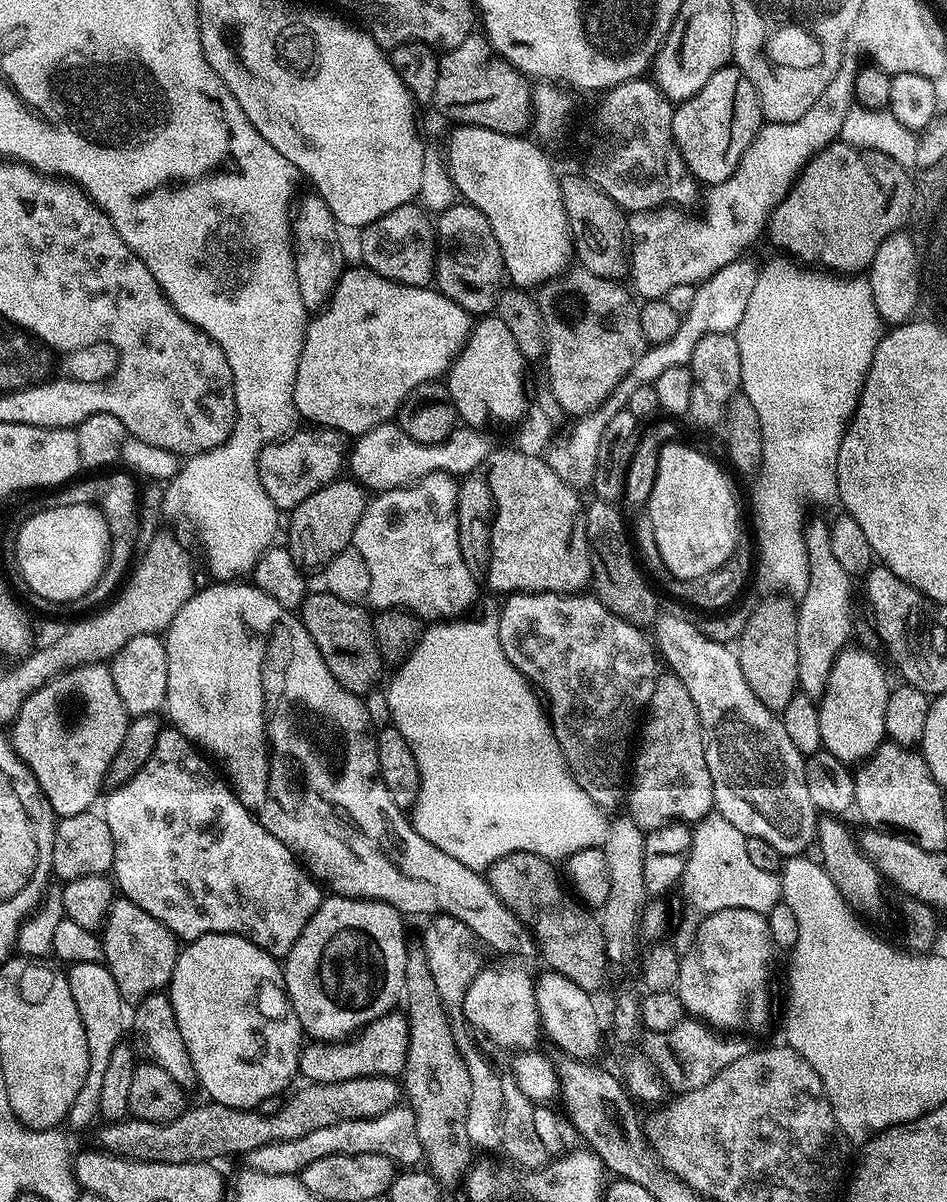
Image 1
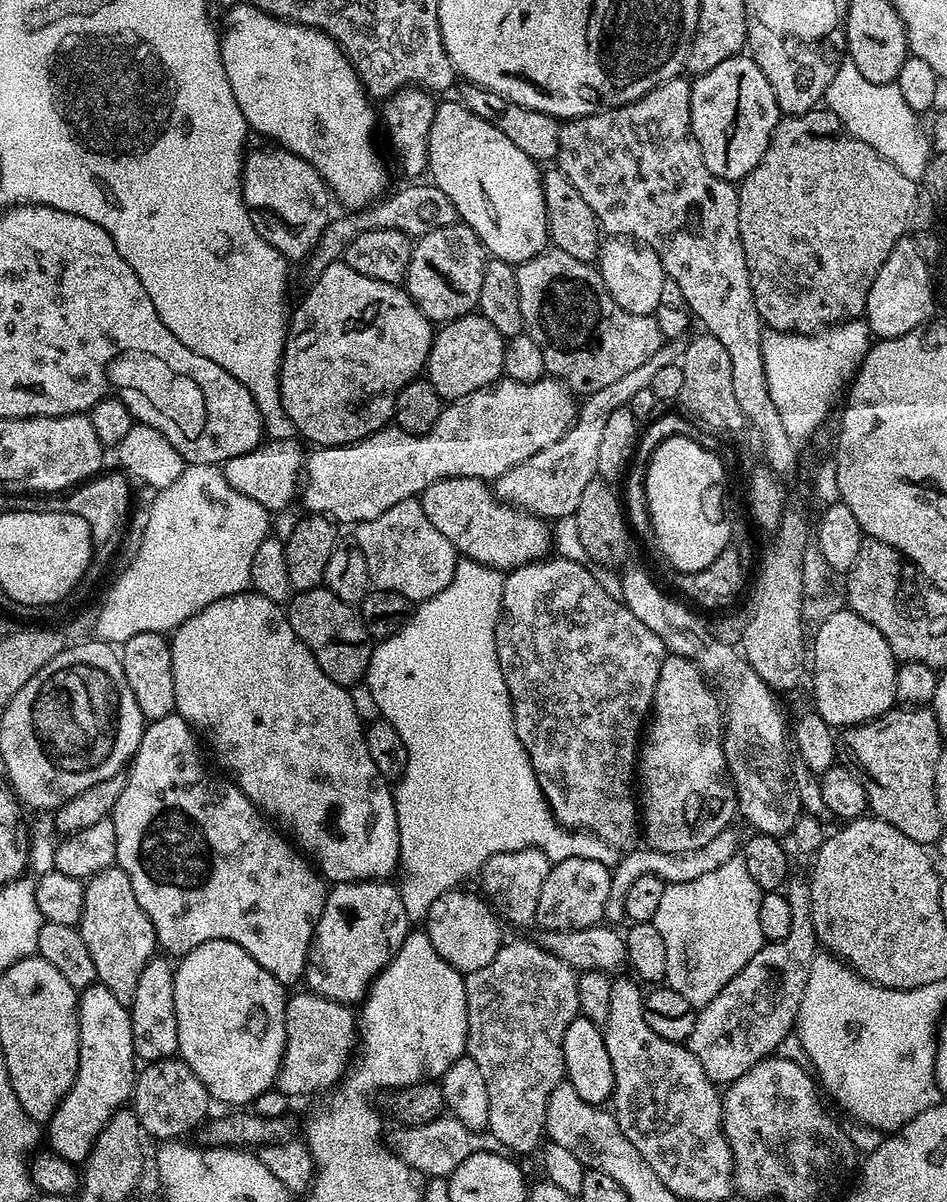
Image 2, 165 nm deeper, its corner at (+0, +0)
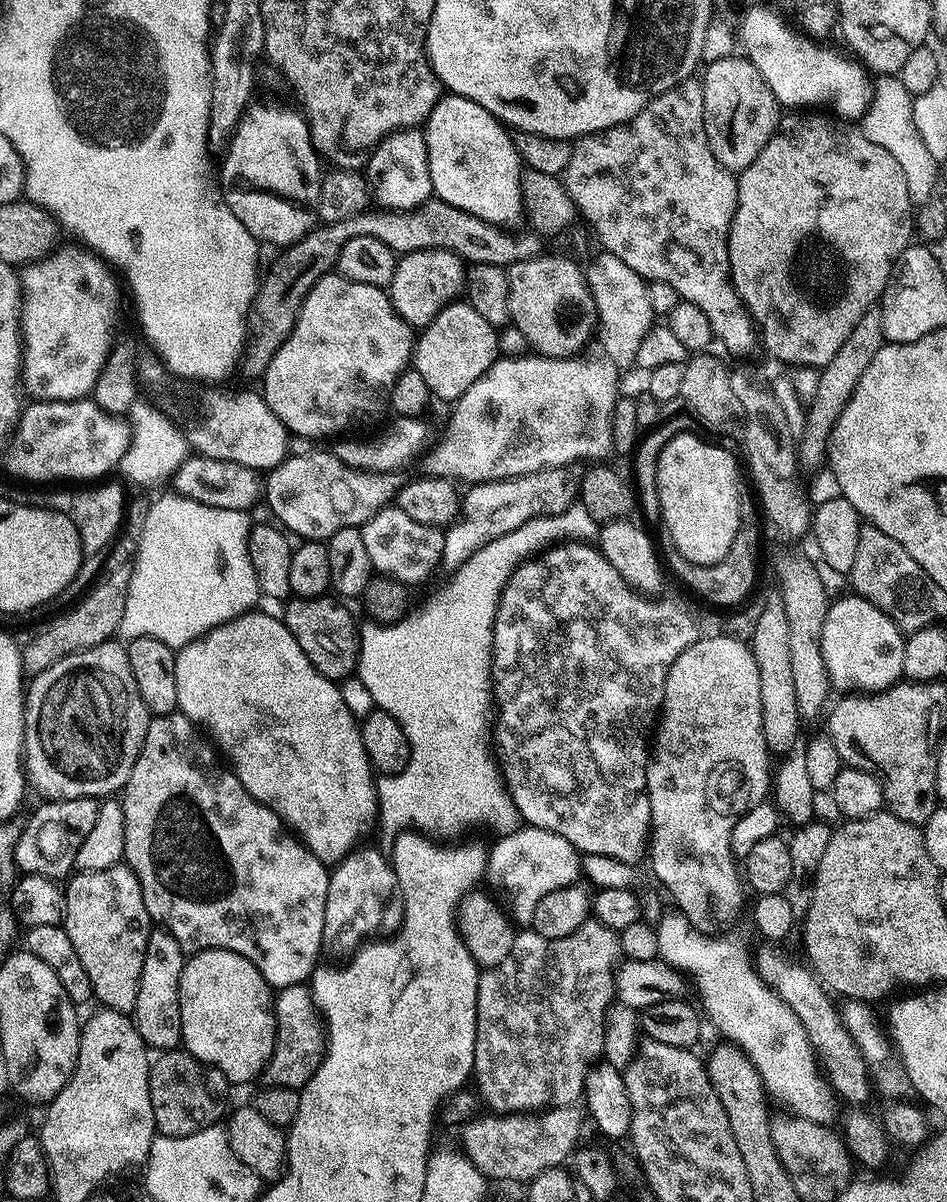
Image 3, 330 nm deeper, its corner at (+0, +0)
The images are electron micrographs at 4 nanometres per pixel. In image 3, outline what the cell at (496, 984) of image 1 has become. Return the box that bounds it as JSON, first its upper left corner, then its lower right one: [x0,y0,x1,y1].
[474,918,622,1114]

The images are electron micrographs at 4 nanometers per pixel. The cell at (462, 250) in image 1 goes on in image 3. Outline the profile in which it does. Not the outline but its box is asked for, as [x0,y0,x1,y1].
[386,248,466,330]

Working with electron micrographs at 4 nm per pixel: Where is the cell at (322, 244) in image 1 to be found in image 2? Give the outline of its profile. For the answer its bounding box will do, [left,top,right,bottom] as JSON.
[240,146,330,262]

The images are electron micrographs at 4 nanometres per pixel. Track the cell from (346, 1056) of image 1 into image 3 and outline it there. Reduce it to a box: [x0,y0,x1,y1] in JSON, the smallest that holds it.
[262,983,326,1088]

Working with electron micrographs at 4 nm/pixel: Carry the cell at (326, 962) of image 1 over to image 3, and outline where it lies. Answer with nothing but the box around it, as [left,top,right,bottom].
[324,846,404,949]

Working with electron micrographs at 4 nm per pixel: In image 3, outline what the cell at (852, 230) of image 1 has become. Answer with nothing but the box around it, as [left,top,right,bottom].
[728,110,914,370]

